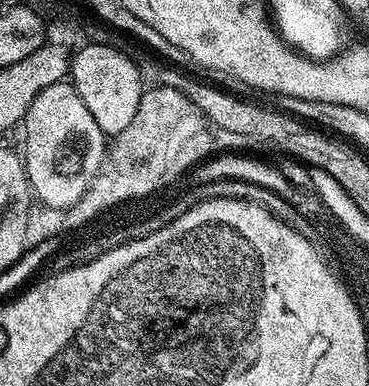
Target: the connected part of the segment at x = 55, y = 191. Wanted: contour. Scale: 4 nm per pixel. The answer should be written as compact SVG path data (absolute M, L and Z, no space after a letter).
M64 80L42 89L34 97L29 110L21 123L25 144L21 154L27 172L27 179L31 184L31 193L36 199L39 198L51 210L64 212L73 207L79 200L90 182L93 180L99 164L107 147L107 136L103 129L89 113L89 108L84 104L76 88L70 81Z

